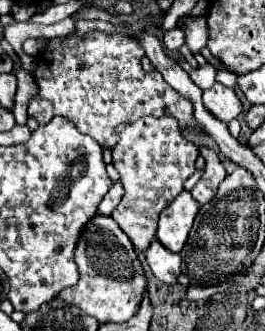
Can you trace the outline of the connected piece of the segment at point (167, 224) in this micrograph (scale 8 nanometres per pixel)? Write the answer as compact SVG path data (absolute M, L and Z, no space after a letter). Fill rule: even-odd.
M186 190L180 196L176 196L176 200L172 200L172 204L168 204L168 208L160 214L158 232L156 232L156 236L164 248L168 248L170 252L182 250L182 246L190 234L198 208L200 208L200 204Z

